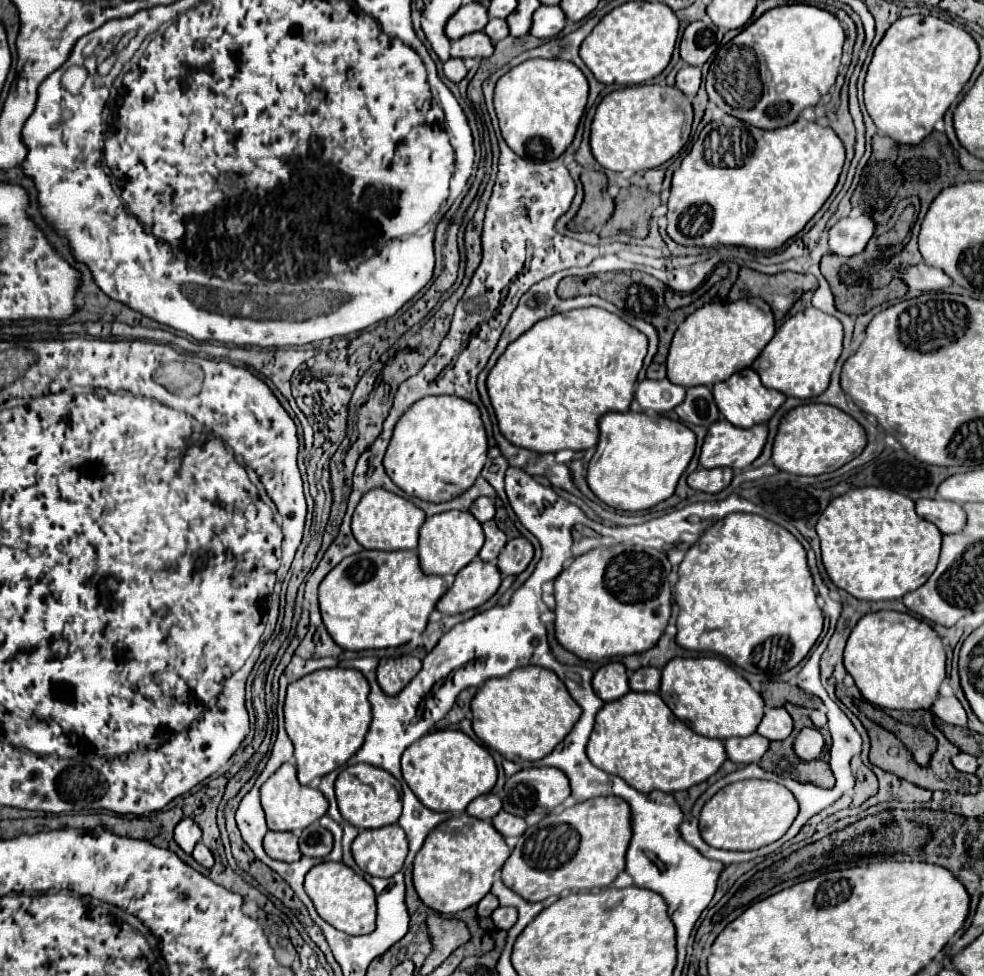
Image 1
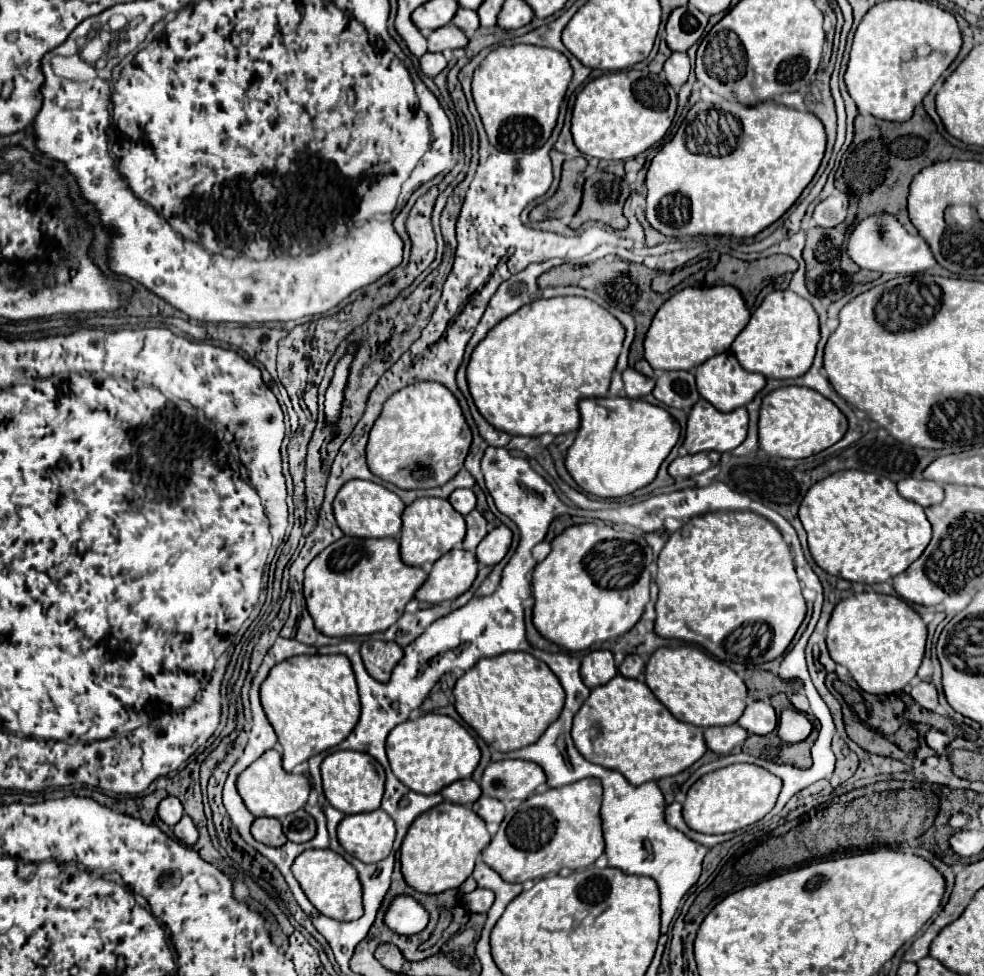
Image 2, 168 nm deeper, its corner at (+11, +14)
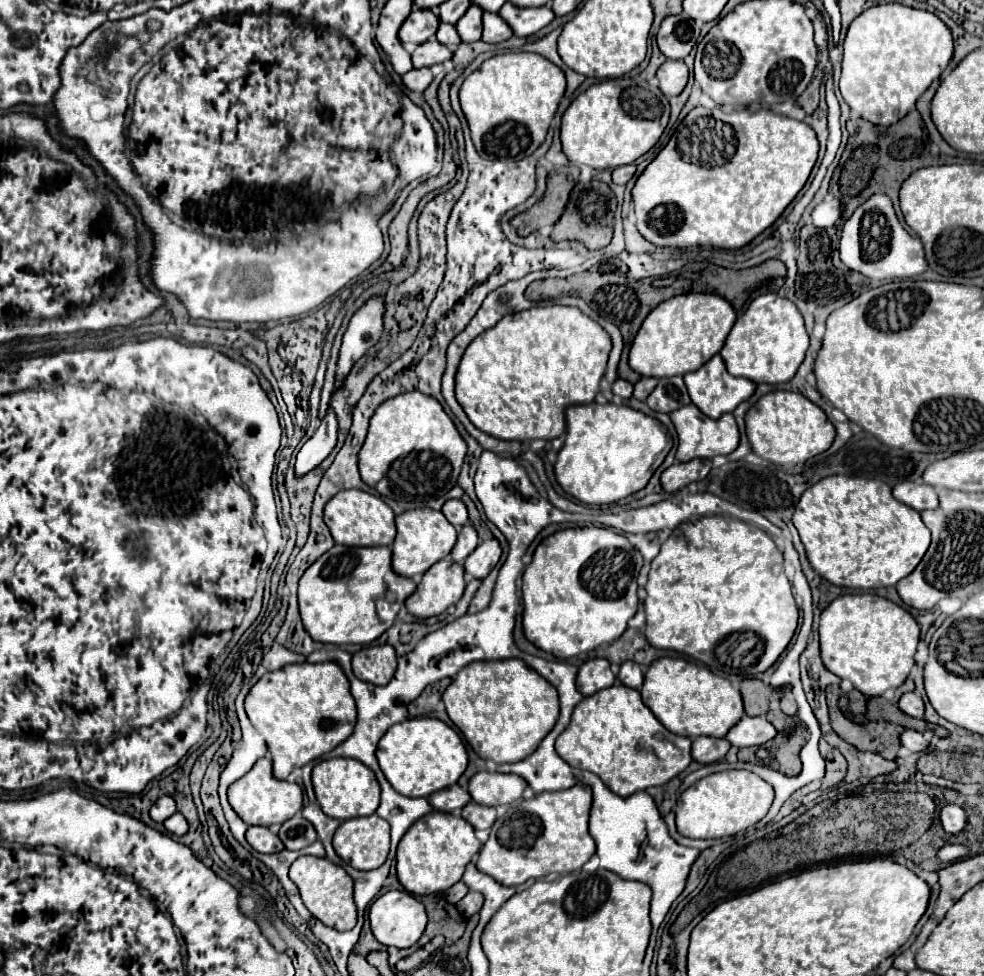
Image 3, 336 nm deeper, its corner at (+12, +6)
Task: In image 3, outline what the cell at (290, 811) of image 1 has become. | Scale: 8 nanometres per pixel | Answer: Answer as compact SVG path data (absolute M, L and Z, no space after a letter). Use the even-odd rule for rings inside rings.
M259 758L255 766L237 782L233 782L227 790L229 804L237 812L237 816L249 826L271 826L283 824L285 820L293 818L303 806L303 792L297 784L287 780L277 780L271 772L271 760Z

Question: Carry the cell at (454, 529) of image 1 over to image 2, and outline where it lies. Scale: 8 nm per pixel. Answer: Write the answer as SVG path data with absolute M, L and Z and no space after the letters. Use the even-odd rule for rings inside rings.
M418 498L404 510L402 520L404 522L400 536L400 554L408 566L422 566L424 562L436 562L466 536L464 516L452 508L448 499Z

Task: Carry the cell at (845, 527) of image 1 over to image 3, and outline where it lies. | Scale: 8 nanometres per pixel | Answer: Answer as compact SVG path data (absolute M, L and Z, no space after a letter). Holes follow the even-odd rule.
M827 476L807 488L793 524L819 576L835 586L861 590L893 586L909 576L931 542L931 532L917 510L895 500L887 484L857 476Z

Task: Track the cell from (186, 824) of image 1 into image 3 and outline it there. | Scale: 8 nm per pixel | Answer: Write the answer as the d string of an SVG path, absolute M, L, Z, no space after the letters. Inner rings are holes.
M161 796L153 806L151 806L151 818L155 822L163 822L167 820L171 814L175 814L177 808L175 808L175 800L171 796Z

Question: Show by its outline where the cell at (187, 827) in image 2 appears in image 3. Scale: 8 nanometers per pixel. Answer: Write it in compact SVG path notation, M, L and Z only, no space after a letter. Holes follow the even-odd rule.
M175 812L173 816L169 816L169 818L163 822L163 826L165 826L169 832L177 834L177 836L183 836L183 834L187 832L187 820L185 820L185 816L183 816L181 812Z

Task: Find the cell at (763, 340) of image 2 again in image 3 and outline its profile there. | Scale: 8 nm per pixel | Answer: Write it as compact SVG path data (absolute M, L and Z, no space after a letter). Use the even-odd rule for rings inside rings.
M767 292L757 296L749 304L749 308L735 320L719 354L723 356L723 362L731 376L749 378L755 384L783 384L789 382L797 372L807 348L809 336L797 306L791 300L777 296L775 292Z

